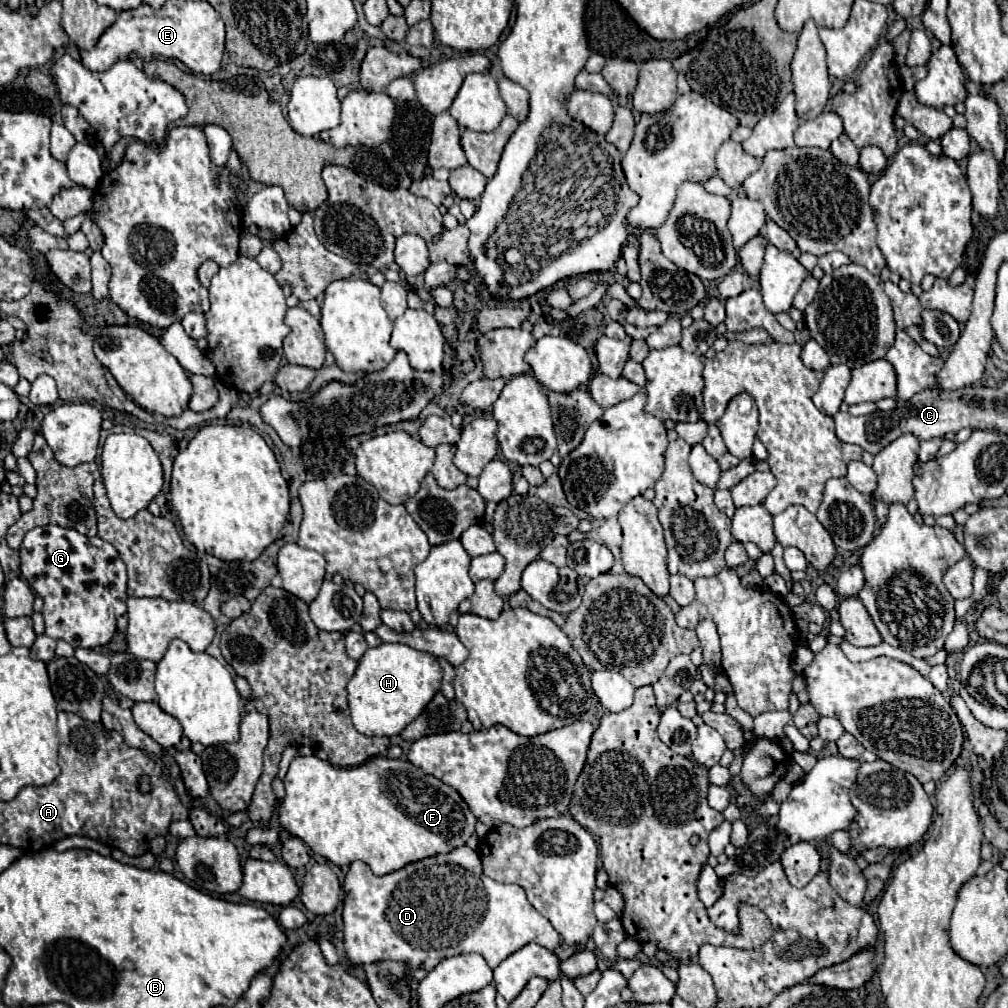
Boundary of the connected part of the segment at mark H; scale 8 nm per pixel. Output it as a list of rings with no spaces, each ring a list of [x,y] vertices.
[[[381,643],[375,649],[367,649],[359,661],[353,679],[347,685],[347,699],[353,725],[363,735],[399,735],[435,697],[441,687],[443,669],[429,653],[411,649],[401,643]]]

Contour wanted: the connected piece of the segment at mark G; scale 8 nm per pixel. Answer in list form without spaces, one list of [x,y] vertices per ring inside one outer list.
[[[51,523],[25,533],[19,557],[21,577],[43,599],[45,635],[87,649],[111,641],[117,619],[127,611],[127,569],[111,543]]]

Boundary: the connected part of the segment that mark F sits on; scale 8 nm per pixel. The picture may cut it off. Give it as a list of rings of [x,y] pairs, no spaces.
[[[297,755],[285,777],[285,791],[285,799],[279,803],[279,821],[291,835],[299,837],[313,849],[313,853],[339,867],[359,859],[367,863],[375,875],[387,875],[425,857],[463,847],[475,833],[477,823],[475,815],[455,789],[441,783],[433,775],[425,775],[405,759],[373,757],[359,767],[339,769],[315,755]]]

